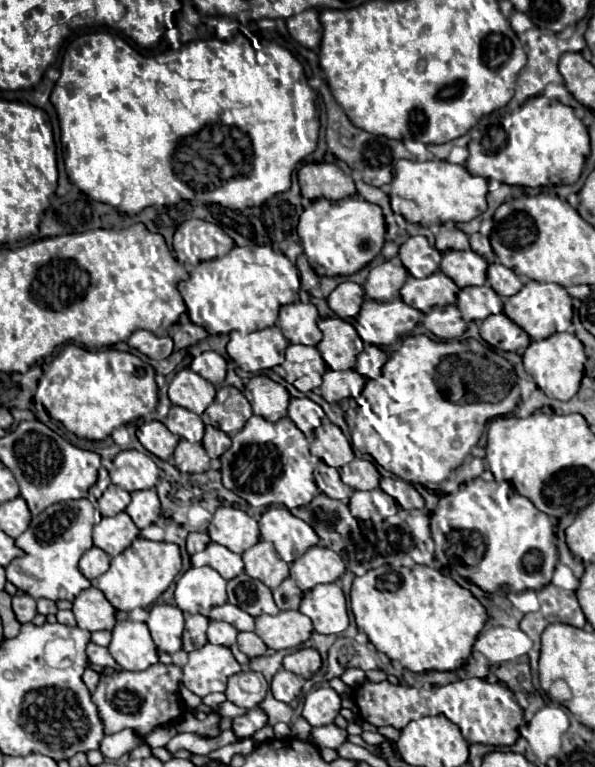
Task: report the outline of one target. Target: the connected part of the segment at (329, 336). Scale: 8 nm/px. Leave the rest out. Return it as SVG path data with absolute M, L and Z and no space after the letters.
M333 317L333 319L319 319L319 329L323 333L321 343L317 345L323 361L335 369L335 371L345 371L355 367L355 357L357 357L357 331L351 323Z

